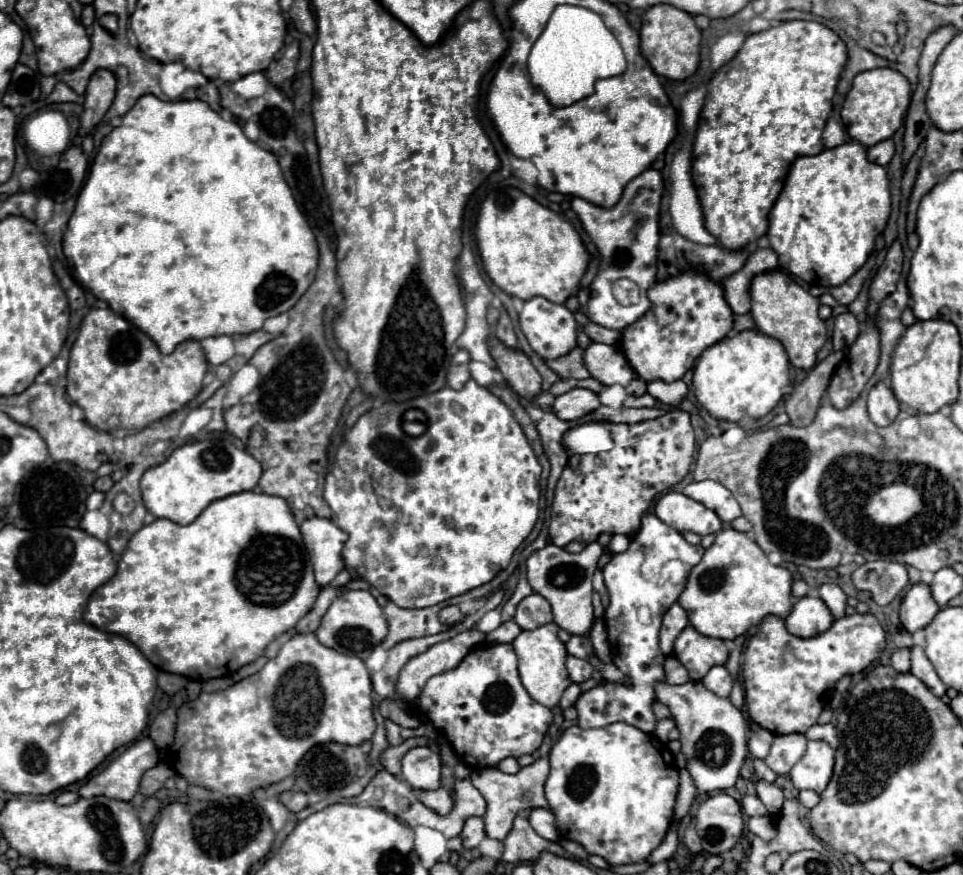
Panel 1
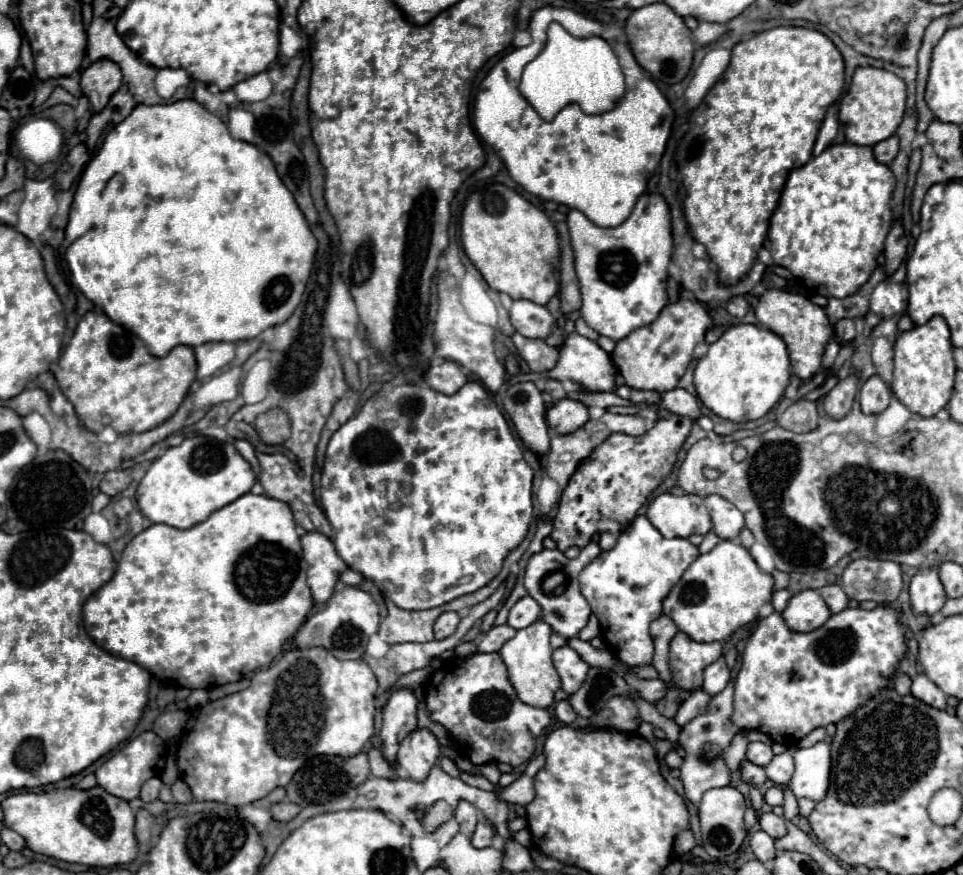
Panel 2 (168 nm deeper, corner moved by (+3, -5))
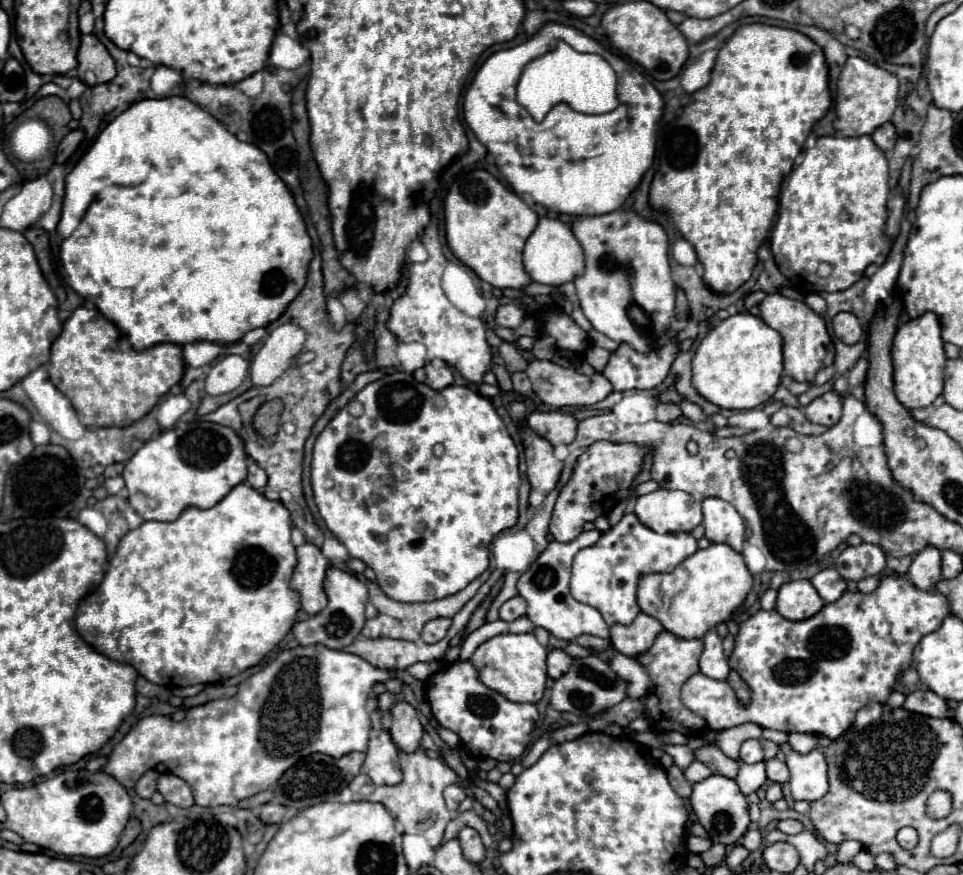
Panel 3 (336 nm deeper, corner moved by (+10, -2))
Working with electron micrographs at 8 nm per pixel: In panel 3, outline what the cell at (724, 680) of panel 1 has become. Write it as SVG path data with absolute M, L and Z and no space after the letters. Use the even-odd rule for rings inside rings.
M710 629L702 641L704 641L704 651L700 655L700 673L712 679L726 679L730 667L722 653L722 639L718 637L716 629Z

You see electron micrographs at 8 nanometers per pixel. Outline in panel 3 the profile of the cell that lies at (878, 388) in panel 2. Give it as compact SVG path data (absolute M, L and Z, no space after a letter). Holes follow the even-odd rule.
M860 357L856 361L856 365L848 371L848 385L850 385L850 393L856 399L864 399L864 381L866 381L866 371L868 371L868 359Z

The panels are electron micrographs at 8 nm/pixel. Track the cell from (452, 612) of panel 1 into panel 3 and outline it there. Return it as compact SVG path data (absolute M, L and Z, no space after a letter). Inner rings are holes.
M442 617L428 621L422 629L422 641L424 643L436 643L436 641L444 639L450 623L452 623L452 619L442 619Z

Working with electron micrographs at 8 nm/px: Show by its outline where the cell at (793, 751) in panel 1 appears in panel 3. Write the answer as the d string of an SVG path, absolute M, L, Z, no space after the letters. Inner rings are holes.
M770 759L766 761L766 773L768 773L768 779L770 781L776 781L776 783L788 783L790 781L790 771L788 771L788 765L780 759Z

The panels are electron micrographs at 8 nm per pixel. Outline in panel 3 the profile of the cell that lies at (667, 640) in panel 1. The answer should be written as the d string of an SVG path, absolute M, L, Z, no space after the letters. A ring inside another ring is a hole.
M638 613L636 619L630 625L612 625L610 627L610 639L616 651L634 657L638 653L644 653L650 649L652 641L658 637L658 633L664 627L646 613Z

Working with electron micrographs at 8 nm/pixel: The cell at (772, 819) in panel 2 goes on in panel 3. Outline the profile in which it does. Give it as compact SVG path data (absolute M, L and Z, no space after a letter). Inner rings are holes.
M784 819L784 821L778 821L778 829L788 835L798 835L804 831L804 825L798 819Z

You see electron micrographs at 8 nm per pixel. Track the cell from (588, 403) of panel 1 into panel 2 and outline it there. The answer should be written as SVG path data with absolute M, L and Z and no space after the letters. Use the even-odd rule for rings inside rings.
M563 398L547 410L547 424L553 432L559 434L575 432L575 428L581 428L587 420L589 420L589 410L579 400Z

